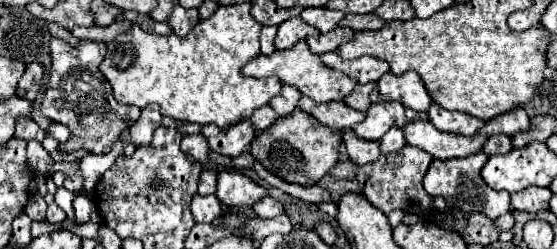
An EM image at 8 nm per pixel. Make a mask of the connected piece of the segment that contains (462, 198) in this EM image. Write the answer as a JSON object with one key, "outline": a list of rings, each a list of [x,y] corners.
{"outline":[[[484,152],[466,156],[466,158],[450,158],[450,160],[434,160],[424,176],[424,188],[430,196],[442,196],[450,210],[458,210],[462,214],[484,214],[490,220],[510,212],[510,194],[492,190],[480,176],[482,166],[488,156]]]}

